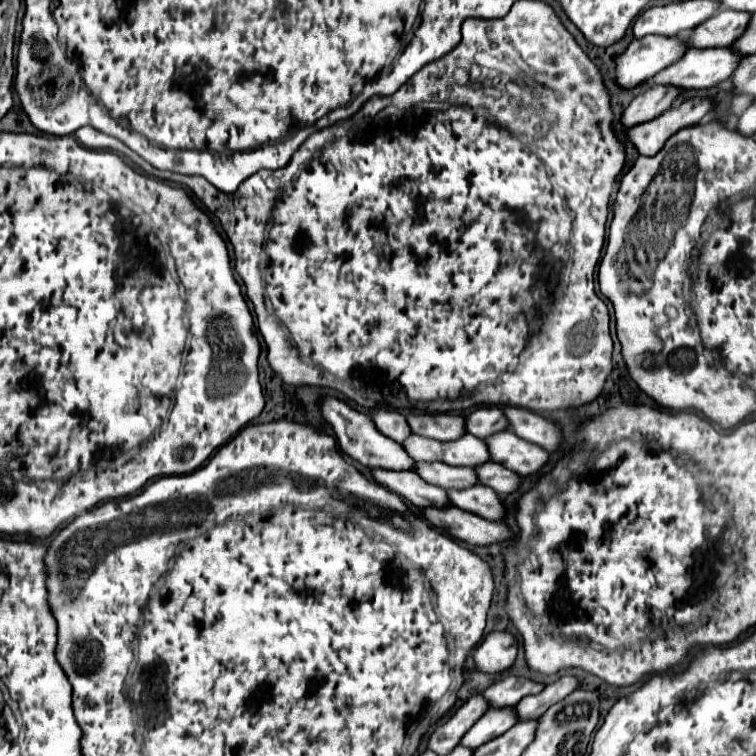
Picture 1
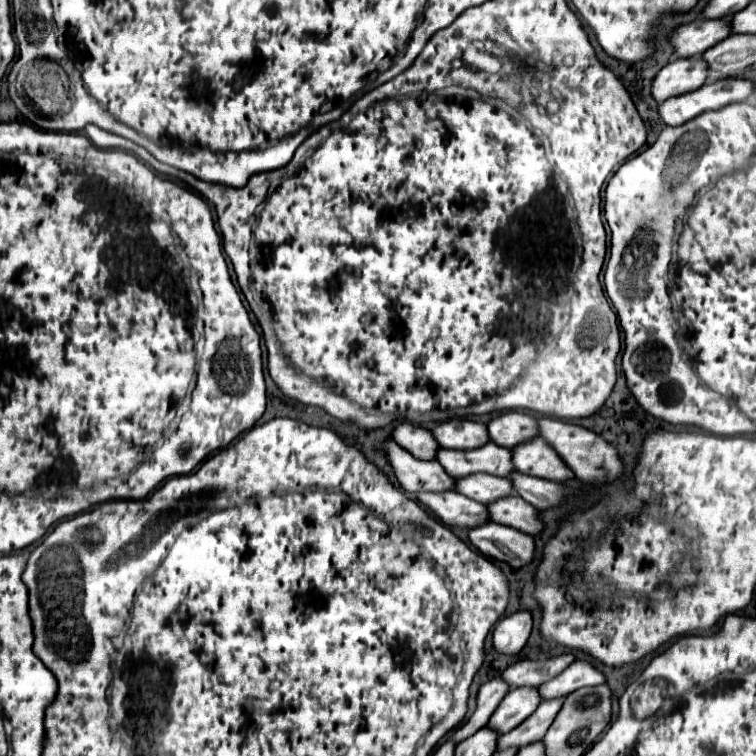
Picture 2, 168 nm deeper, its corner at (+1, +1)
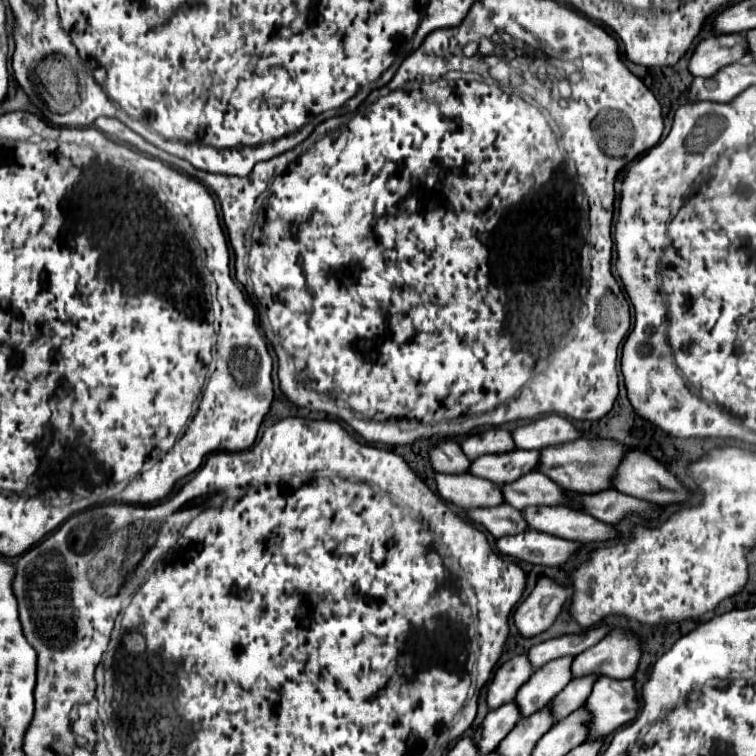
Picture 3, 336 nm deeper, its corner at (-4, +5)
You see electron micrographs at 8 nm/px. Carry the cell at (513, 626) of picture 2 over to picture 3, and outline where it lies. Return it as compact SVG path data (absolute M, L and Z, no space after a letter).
M547 577L539 579L533 593L513 613L513 621L519 635L535 637L541 631L549 629L557 619L565 599L567 599L567 591L561 585L553 583Z

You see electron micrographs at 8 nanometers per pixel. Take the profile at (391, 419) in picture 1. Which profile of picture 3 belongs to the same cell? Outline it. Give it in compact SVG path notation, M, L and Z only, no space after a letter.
M439 439L429 449L431 467L439 473L465 473L469 471L469 459L463 455L461 447L453 439Z

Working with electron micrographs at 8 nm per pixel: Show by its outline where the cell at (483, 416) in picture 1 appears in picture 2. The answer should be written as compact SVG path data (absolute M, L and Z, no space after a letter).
M510 411L502 413L496 419L488 423L490 439L500 447L516 447L518 443L526 443L528 439L534 439L540 435L538 419L528 413Z

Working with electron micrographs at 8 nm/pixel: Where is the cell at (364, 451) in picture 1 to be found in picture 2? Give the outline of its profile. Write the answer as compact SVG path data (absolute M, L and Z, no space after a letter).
M384 441L384 449L394 467L394 473L408 493L442 493L454 491L456 479L450 477L438 461L420 461L408 455L394 441Z

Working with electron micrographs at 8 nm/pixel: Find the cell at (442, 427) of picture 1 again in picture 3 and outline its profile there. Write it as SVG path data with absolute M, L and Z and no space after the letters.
M489 427L485 431L471 433L465 439L461 439L459 445L471 461L487 453L503 453L503 451L515 449L511 433L503 427Z

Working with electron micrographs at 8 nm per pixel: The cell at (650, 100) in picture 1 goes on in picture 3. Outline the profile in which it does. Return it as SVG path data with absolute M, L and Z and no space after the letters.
M719 35L719 37L707 37L699 41L699 45L693 51L693 57L689 59L687 71L693 77L709 79L713 77L721 67L737 63L745 57L747 47L745 39L741 35Z

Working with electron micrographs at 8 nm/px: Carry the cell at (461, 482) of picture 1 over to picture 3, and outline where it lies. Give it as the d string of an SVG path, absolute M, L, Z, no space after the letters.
M539 471L525 473L513 483L503 483L501 491L505 503L519 511L529 505L567 505L563 503L561 487Z

